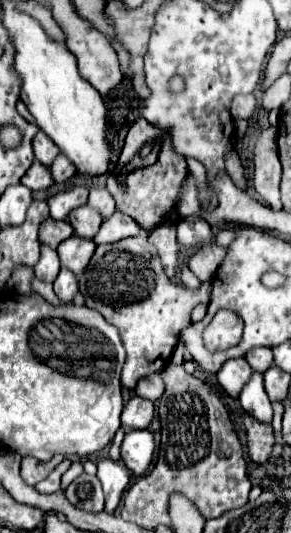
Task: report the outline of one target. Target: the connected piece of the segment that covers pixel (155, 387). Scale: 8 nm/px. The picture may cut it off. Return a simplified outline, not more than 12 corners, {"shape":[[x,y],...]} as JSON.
{"shape":[[161,374],[137,382],[135,394],[157,402],[165,392]]}

